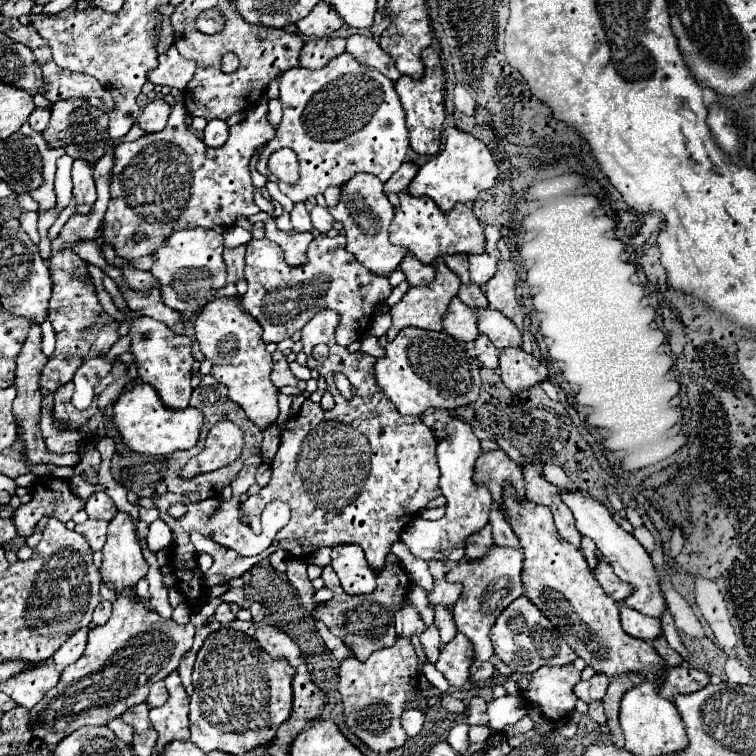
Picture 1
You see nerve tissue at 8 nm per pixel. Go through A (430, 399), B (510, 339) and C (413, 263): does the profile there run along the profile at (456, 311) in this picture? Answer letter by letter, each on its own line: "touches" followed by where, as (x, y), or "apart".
A: touches (451, 336)
B: touches (476, 321)
C: apart

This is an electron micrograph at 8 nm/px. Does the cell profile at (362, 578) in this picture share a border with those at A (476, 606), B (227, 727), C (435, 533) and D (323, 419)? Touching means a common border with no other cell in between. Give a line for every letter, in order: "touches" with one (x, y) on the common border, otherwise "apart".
A: apart
B: apart
C: apart
D: touches (361, 549)

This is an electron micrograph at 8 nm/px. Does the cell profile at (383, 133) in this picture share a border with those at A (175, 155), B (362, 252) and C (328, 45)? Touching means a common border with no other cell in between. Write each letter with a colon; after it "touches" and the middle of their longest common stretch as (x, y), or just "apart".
A: touches (273, 136)
B: touches (366, 172)
C: touches (324, 65)

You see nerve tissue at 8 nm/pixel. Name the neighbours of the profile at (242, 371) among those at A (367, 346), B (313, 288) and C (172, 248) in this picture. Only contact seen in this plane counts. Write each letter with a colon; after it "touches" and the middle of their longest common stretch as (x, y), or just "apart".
A: apart
B: touches (254, 318)
C: touches (205, 305)

